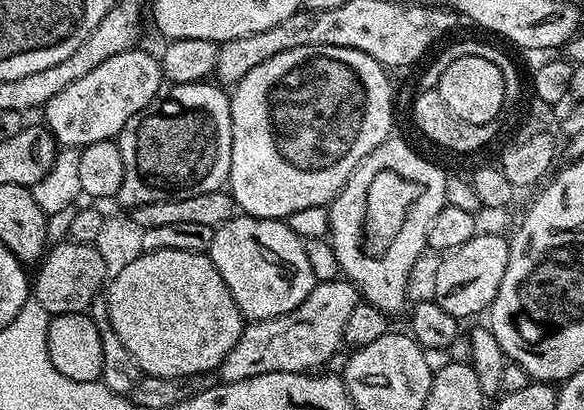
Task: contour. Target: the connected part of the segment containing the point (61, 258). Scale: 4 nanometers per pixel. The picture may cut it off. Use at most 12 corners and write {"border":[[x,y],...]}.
{"border":[[96,247],[47,250],[32,299],[51,317],[89,312],[108,276]]}

